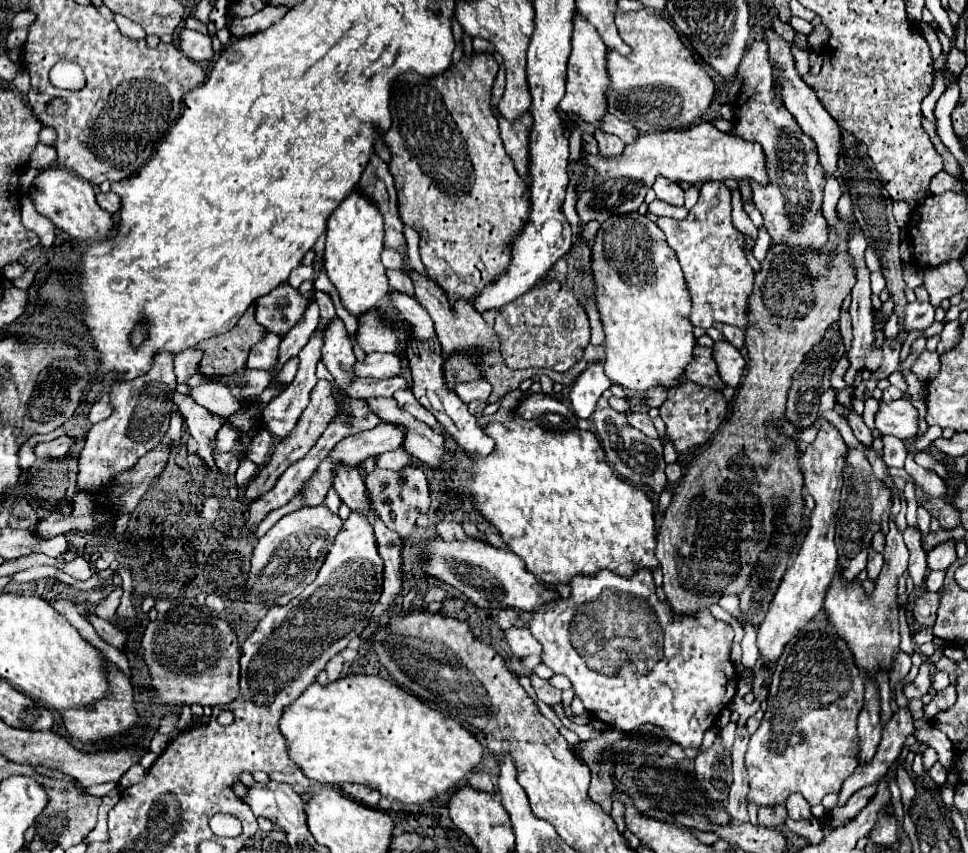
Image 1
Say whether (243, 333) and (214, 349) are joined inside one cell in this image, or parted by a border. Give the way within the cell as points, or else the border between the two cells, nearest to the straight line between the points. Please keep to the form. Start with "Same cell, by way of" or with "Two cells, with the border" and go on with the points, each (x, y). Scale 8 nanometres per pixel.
Same cell, by way of (218, 347)

